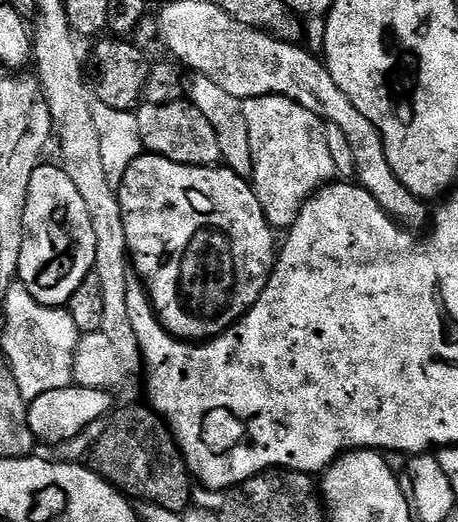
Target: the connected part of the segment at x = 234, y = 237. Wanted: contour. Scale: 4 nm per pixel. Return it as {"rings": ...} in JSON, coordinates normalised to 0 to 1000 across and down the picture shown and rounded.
{"rings":[[[308,295],[264,341],[258,374],[271,427],[277,489],[284,492],[286,511],[293,515],[295,527],[303,529],[306,542],[314,546],[314,557],[321,559],[323,573],[332,577],[332,594],[349,611],[352,625],[373,644],[413,655],[443,655],[467,644],[483,644],[493,630],[522,617],[548,594],[555,579],[563,579],[585,538],[585,529],[607,496],[607,460],[594,454],[598,439],[579,418],[572,395],[563,387],[557,368],[550,366],[548,351],[535,339],[522,337],[511,326],[491,318],[397,316],[384,308],[371,308],[362,301]]]}

